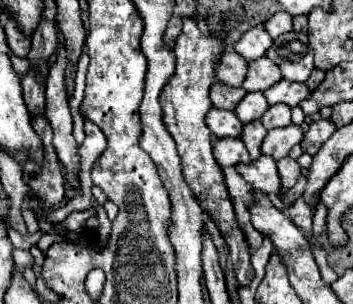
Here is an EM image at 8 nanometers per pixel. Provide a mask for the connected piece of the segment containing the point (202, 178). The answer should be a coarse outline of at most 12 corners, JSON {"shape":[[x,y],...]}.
{"shape":[[183,20],[161,92],[183,176],[219,224],[239,286],[253,278],[205,114],[223,34]]}

